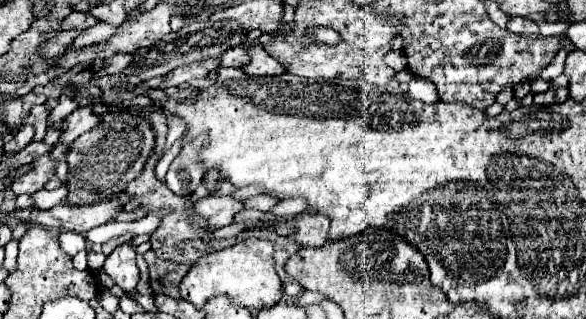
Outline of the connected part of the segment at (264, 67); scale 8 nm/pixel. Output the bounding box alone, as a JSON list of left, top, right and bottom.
[244,45,286,77]

